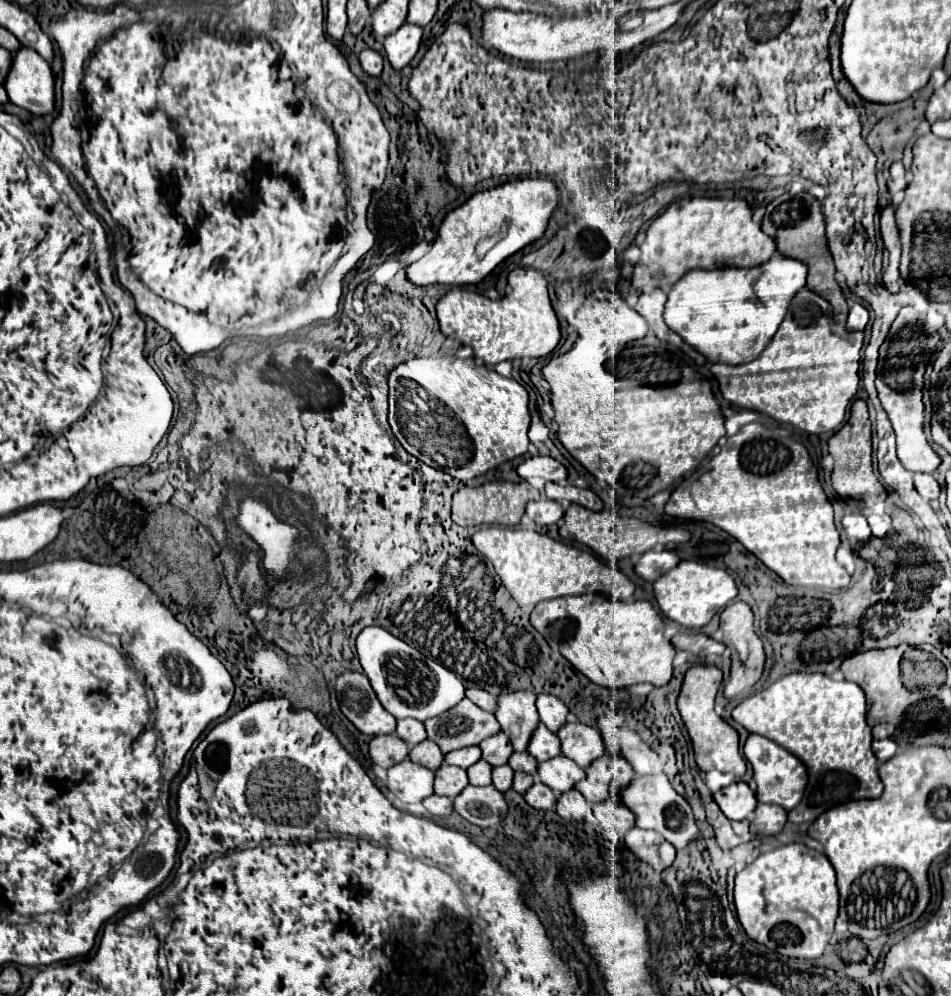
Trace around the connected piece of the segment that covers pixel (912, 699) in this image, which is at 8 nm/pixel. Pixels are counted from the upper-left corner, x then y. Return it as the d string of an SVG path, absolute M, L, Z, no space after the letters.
M908 645L890 647L890 649L872 649L872 651L858 653L858 655L852 655L852 657L842 661L842 673L844 673L846 681L852 681L852 683L860 685L862 691L866 693L868 725L870 727L874 727L878 723L884 723L884 721L892 721L892 719L900 721L904 711L910 705L924 699L924 691L910 691L902 683L900 661L902 661L902 655L904 655L906 649L908 649Z

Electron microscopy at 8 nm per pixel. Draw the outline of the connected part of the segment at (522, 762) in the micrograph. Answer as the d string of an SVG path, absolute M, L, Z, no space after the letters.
M514 753L508 761L516 771L526 771L530 775L534 775L538 771L538 761L530 755L530 753Z

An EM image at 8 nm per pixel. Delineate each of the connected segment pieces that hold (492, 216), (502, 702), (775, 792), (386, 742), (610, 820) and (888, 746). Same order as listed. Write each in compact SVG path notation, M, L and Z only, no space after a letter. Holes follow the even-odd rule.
M520 179L504 183L496 189L480 191L472 195L464 205L450 211L438 229L438 237L432 243L432 249L408 271L408 279L414 285L468 285L482 281L502 259L506 259L526 247L528 243L540 239L546 230L549 218L558 205L558 199L564 191L548 179ZM506 225L506 235L484 255L476 255L476 245L480 239L498 235Z
M516 691L498 697L496 719L502 731L510 737L516 751L526 751L534 729L540 723L536 711L536 695L530 691Z
M748 735L746 743L744 743L744 757L750 761L752 769L754 769L754 781L756 781L756 797L760 803L774 803L774 805L782 805L786 811L794 809L806 791L808 785L808 771L806 765L792 755L790 751L786 751L784 747L780 747L778 743L762 737L762 735Z
M378 735L370 741L370 757L376 765L390 769L392 765L408 759L410 747L396 735Z
M604 801L592 807L594 817L600 821L604 829L618 829L618 831L628 831L634 827L634 813L622 805L620 801Z
M882 739L882 741L872 741L872 751L878 757L878 761L888 761L896 753L896 743L892 739Z

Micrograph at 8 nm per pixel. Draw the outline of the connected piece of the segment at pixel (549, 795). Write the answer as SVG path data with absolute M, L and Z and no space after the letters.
M536 781L536 783L526 791L524 799L526 799L526 803L532 805L534 809L546 809L546 811L548 811L548 809L554 809L554 805L556 805L556 801L558 801L556 793L554 793L550 787L546 787L542 781Z

